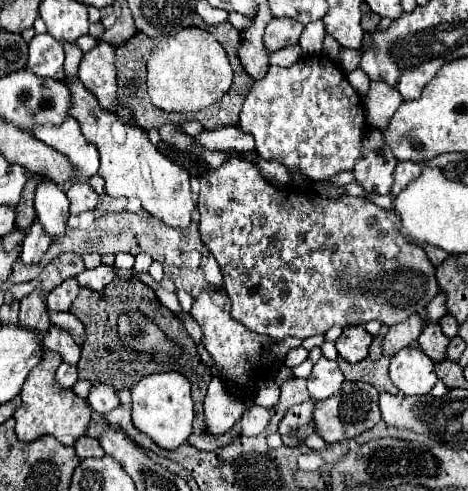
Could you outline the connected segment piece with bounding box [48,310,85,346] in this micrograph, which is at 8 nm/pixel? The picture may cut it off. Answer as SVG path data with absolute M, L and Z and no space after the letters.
M48 310L49 317L54 325L68 331L75 342L81 346L85 340L85 330L83 324L71 312L51 312Z

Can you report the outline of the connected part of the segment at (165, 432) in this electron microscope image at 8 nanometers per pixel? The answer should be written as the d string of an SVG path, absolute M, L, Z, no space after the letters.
M159 372L141 378L131 388L133 398L133 424L137 430L147 434L157 446L165 450L175 450L187 442L193 424L193 400L191 384L179 372Z

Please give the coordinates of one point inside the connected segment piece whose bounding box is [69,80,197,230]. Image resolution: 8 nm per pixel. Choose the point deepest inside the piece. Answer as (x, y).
(131, 166)

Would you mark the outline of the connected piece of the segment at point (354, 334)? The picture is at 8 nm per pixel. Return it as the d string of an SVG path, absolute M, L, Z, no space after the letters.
M355 326L355 328L345 328L343 334L337 338L335 346L343 360L359 362L359 360L367 358L371 340L373 340L373 336L363 326Z

